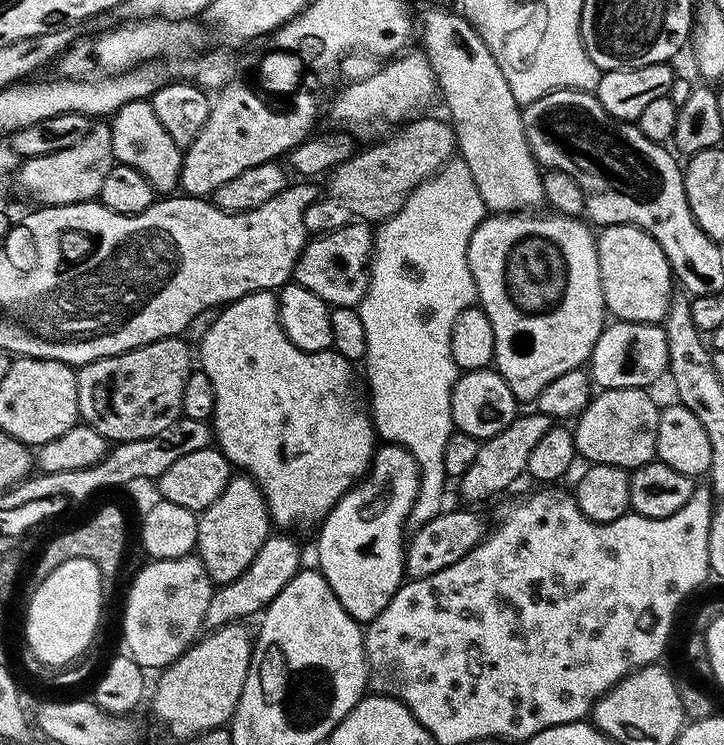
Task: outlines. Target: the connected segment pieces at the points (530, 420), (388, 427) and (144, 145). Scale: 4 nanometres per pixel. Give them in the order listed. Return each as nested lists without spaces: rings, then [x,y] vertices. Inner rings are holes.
[[[539,412],[517,415],[516,420],[490,439],[481,441],[477,457],[466,474],[459,477],[460,494],[468,502],[478,502],[512,485],[527,471],[530,451],[535,443],[554,426],[553,419]]]
[[[452,158],[440,171],[421,182],[410,198],[406,198],[402,210],[383,221],[374,232],[368,289],[358,306],[362,326],[366,326],[368,388],[372,391],[370,415],[377,437],[405,448],[420,471],[418,494],[408,515],[408,524],[413,529],[430,522],[445,507],[442,454],[446,450],[446,438],[454,431],[450,394],[458,375],[450,354],[450,330],[454,330],[454,318],[478,300],[476,283],[468,269],[468,247],[474,230],[484,219],[486,209],[470,167],[461,158]]]
[[[135,100],[123,104],[111,117],[112,154],[117,164],[125,164],[138,170],[157,194],[172,194],[180,188],[180,167],[184,165],[182,150],[166,134],[166,126],[154,114],[148,100]]]

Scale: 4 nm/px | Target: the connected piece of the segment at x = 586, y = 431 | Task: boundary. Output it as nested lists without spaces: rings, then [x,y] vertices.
[[[605,388],[591,397],[587,406],[575,417],[572,437],[576,443],[577,453],[588,459],[589,465],[609,464],[619,468],[633,470],[657,459],[656,443],[658,442],[658,422],[661,405],[652,401],[651,391],[643,388]]]

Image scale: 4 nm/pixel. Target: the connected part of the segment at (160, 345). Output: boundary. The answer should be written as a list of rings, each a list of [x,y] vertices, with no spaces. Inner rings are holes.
[[[171,336],[141,348],[132,348],[117,356],[107,356],[89,364],[79,365],[76,373],[78,382],[78,410],[80,420],[92,427],[108,442],[141,440],[160,436],[166,426],[170,426],[182,416],[182,389],[186,378],[194,370],[194,352],[188,349],[184,338]]]

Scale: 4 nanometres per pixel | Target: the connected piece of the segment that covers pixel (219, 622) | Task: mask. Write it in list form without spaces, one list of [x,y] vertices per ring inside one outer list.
[[[269,535],[268,539],[264,541],[262,550],[258,550],[258,554],[254,554],[254,562],[250,562],[250,566],[246,566],[246,570],[242,574],[238,574],[238,578],[234,578],[234,582],[219,585],[213,591],[210,606],[206,606],[204,615],[205,629],[213,630],[221,628],[225,624],[247,621],[247,616],[254,615],[253,617],[255,617],[257,614],[263,613],[269,602],[278,598],[278,594],[282,594],[286,582],[290,582],[290,578],[294,578],[302,568],[300,548],[288,536],[291,535]]]

